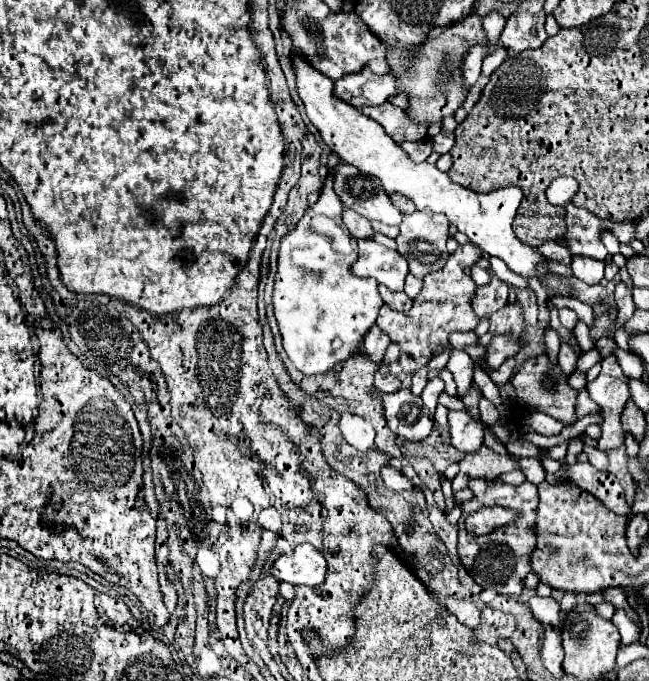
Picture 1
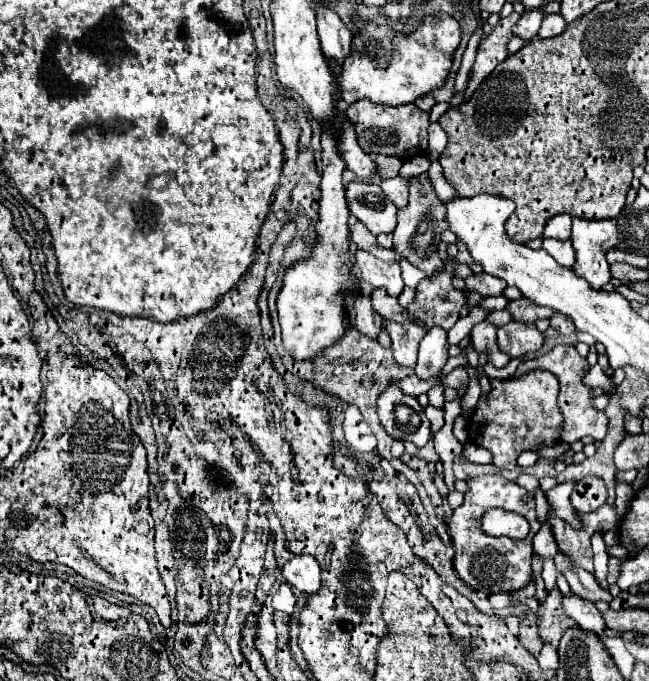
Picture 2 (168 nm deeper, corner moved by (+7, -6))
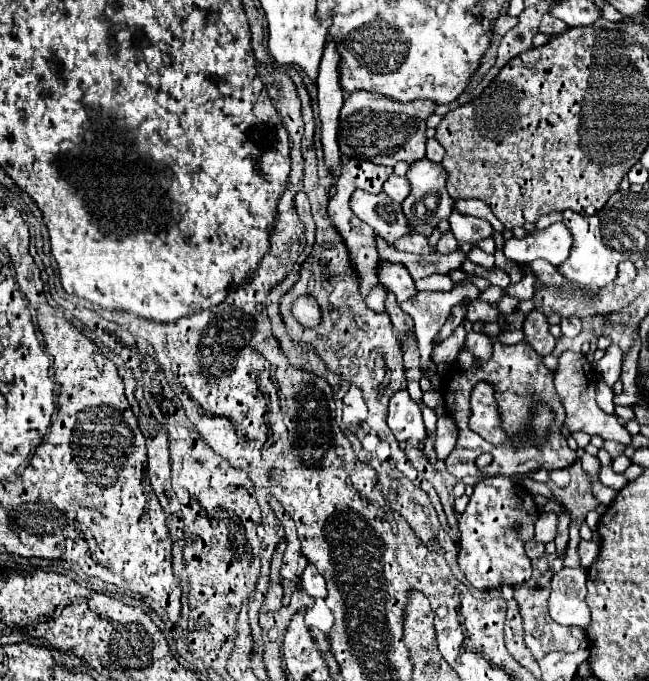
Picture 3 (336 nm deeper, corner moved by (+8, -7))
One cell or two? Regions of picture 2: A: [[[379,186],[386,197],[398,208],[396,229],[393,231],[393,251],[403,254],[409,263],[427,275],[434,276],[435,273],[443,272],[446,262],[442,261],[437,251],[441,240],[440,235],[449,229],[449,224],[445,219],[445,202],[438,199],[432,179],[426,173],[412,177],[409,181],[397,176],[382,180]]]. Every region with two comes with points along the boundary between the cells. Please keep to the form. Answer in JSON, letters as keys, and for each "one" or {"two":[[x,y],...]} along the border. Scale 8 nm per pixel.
{"A":{"two":[[408,181],[407,202],[398,208]]}}

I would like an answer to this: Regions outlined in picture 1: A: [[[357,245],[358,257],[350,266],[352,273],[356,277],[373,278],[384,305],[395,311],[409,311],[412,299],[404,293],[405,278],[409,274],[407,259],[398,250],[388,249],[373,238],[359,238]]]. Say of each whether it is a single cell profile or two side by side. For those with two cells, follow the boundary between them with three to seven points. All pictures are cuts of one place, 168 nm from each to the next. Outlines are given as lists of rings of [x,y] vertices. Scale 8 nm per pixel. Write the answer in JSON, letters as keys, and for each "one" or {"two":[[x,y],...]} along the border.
{"A":{"two":[[378,284],[384,284],[391,290],[403,292]]}}

